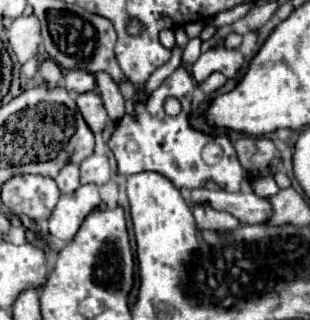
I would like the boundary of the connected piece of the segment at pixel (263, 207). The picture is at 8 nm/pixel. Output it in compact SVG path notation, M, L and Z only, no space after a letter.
M195 189L191 193L191 203L197 201L209 201L215 209L233 213L243 225L265 223L273 215L273 205L269 203L269 199L255 195L251 189L243 189L237 193Z

